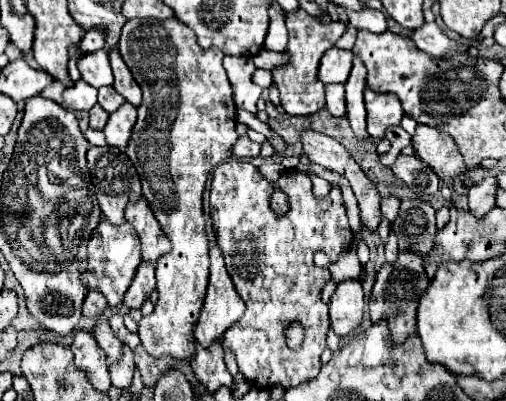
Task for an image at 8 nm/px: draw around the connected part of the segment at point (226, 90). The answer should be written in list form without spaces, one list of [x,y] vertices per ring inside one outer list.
[[[176,17],[160,23],[126,21],[118,53],[144,93],[126,155],[142,179],[144,199],[172,243],[172,253],[156,263],[158,301],[154,313],[140,319],[138,335],[142,347],[154,359],[170,355],[190,363],[196,345],[192,333],[208,287],[202,193],[208,173],[232,155],[232,145],[238,139],[232,87],[222,67],[224,53],[220,49],[200,49],[190,27]]]

